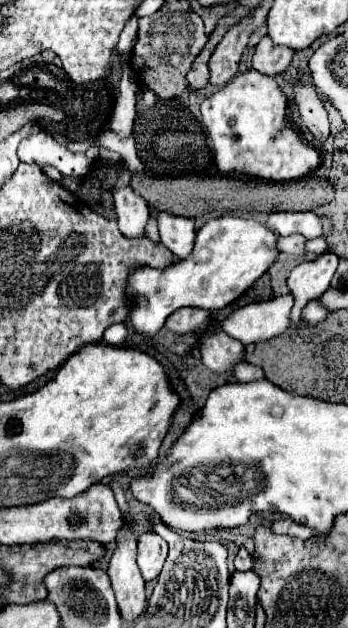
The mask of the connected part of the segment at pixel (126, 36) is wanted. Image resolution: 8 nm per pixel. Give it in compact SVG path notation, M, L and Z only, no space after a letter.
M133 16L133 18L127 22L125 30L121 32L119 42L117 42L117 54L127 54L127 52L131 52L131 48L135 46L135 38L137 38L137 16Z

